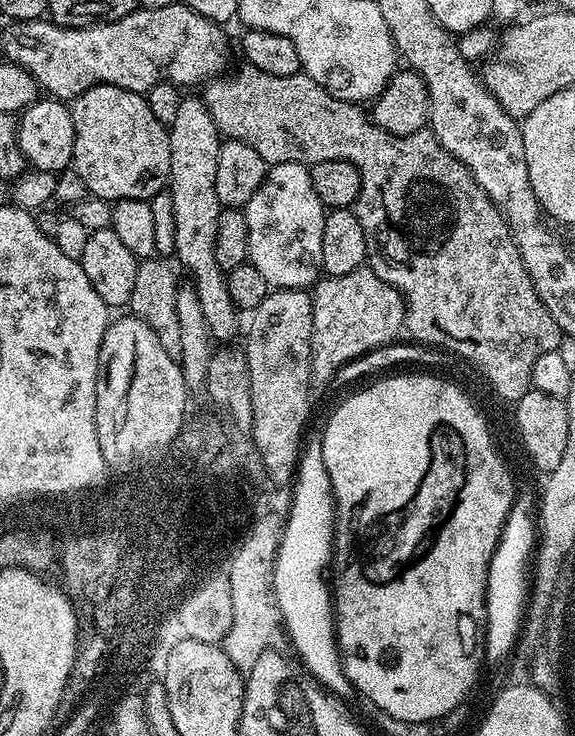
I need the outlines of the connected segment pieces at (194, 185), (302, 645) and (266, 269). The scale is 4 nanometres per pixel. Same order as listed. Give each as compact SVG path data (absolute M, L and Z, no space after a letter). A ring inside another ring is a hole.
M199 95L188 96L176 108L172 116L172 124L167 125L170 138L170 174L168 182L174 202L174 230L176 231L175 259L180 259L179 267L192 275L191 287L198 294L198 302L202 302L202 314L206 314L206 322L210 326L213 337L220 342L228 342L232 335L240 328L241 313L236 303L230 298L230 290L226 274L220 269L216 257L216 235L220 225L222 205L218 202L218 194L214 190L214 174L218 174L218 154L222 137L214 126L214 118L210 118L210 110Z
M314 454L310 458L300 455L294 477L295 488L292 509L288 516L286 512L280 553L276 556L276 569L272 575L278 616L283 627L284 624L288 627L297 654L304 659L303 667L331 695L348 702L354 696L354 689L338 655L338 641L334 631L334 597L326 575L334 556L334 504L332 483L326 474L326 462L322 462Z
M282 162L281 164L273 164L268 169L268 173L264 175L262 186L258 186L258 190L254 194L254 198L250 198L250 202L244 205L242 211L246 218L246 226L248 227L248 258L247 263L254 266L254 270L262 273L262 278L266 278L269 289L278 288L302 288L311 289L316 281L322 276L322 226L324 225L324 217L326 209L322 201L318 198L318 194L314 194L314 182L310 182L310 174L308 173L309 165L299 164L298 162Z

